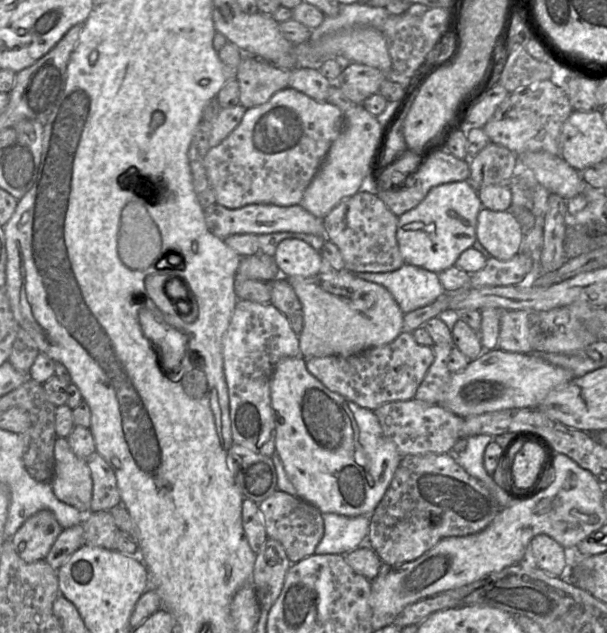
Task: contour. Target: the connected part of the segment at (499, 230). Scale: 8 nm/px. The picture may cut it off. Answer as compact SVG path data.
M483 207L478 214L477 240L499 260L509 260L522 250L524 234L525 232L511 211L493 211Z

